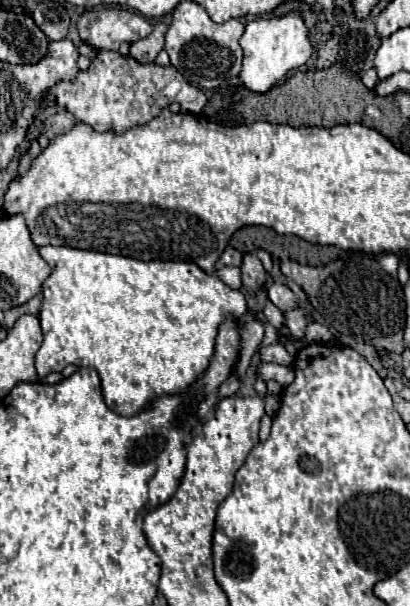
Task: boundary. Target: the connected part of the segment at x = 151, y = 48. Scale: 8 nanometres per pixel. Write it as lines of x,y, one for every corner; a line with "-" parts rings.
156,22
150,36
140,38
140,40
136,40
136,42
130,46
130,56
134,56
134,58
136,58
138,62
142,62
142,64
154,62
156,56
158,56
158,52
164,48
166,30
168,30
168,24
166,24
166,22

